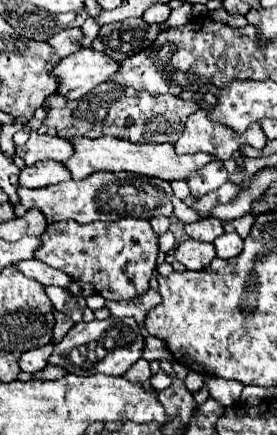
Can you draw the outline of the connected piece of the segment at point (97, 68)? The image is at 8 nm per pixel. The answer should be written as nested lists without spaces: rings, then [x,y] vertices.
[[[79,49],[69,57],[63,57],[51,75],[59,79],[57,93],[67,99],[81,99],[93,87],[103,81],[109,81],[113,73],[117,73],[119,65],[105,53],[95,49]]]

